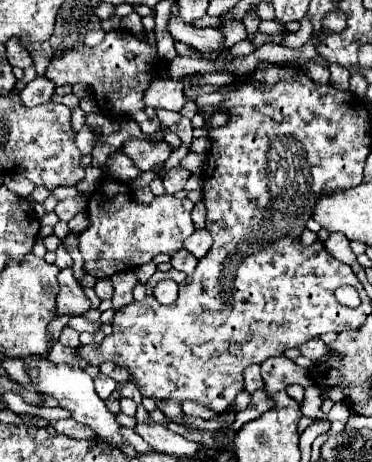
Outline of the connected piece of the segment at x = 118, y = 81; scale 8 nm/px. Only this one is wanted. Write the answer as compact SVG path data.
M112 30L94 48L88 48L82 44L74 50L64 52L60 58L52 58L44 76L50 82L54 82L54 86L76 84L76 82L88 84L94 92L94 100L98 100L100 106L112 106L112 110L116 114L120 114L120 116L126 114L134 122L138 122L142 132L154 134L154 132L158 132L160 122L158 122L154 108L148 108L142 102L142 96L144 96L144 90L154 80L154 76L158 74L156 72L158 64L160 64L160 60L152 46L140 42L134 34L130 34L126 30Z

